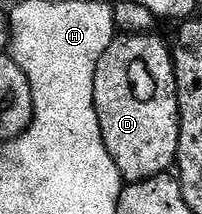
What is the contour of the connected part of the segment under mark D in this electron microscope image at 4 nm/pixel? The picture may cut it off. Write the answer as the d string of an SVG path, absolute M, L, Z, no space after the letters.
M157 32L115 36L96 63L96 119L100 119L104 147L126 183L170 173L178 159L180 119L174 54L158 36Z

